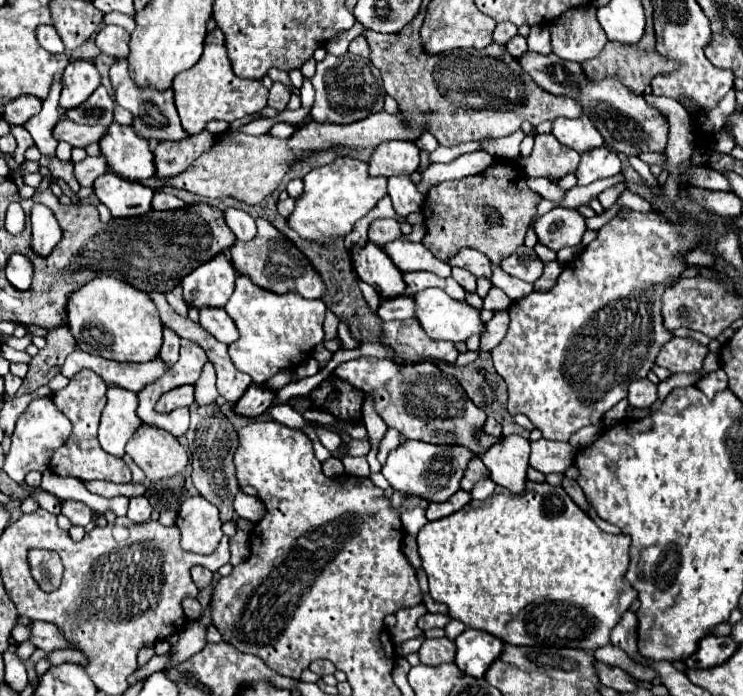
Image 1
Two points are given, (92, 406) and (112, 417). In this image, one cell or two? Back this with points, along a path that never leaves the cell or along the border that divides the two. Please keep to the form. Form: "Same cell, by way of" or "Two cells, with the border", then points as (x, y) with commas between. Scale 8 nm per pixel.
Two cells, with the border (108, 387), (106, 393), (107, 405), (101, 414), (98, 429), (99, 444), (111, 456), (123, 459)

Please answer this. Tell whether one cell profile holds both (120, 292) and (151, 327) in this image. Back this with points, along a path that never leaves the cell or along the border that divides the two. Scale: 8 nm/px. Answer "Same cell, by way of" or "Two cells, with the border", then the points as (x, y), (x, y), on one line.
Same cell, by way of (124, 319)

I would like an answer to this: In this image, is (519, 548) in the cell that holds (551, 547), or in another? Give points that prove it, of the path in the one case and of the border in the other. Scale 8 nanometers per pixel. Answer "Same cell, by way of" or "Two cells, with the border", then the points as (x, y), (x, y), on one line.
Same cell, by way of (541, 541)

